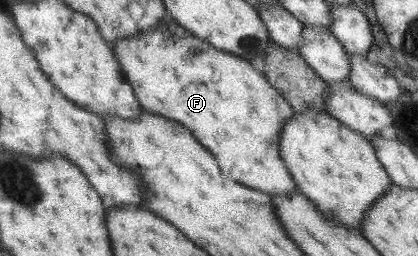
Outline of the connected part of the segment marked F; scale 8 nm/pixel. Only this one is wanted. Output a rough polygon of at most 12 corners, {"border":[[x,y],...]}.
{"border":[[175,22],[112,44],[142,110],[224,176],[296,189],[294,111],[263,73]]}

